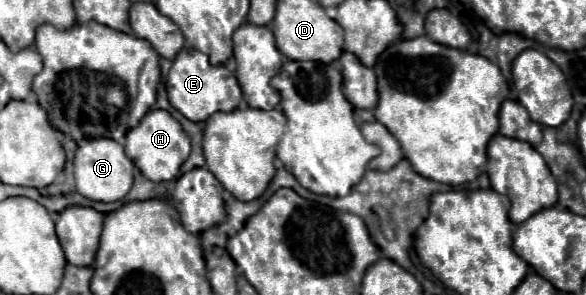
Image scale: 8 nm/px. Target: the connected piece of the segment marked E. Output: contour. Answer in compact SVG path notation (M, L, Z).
M183 48L167 76L167 96L173 108L177 108L191 122L205 122L215 112L231 112L241 102L241 88L233 72L225 66L211 66L209 58L197 50Z

